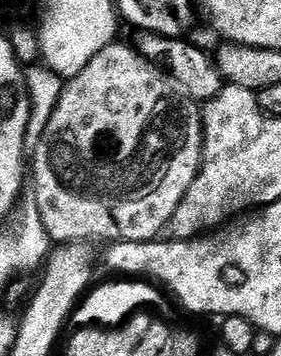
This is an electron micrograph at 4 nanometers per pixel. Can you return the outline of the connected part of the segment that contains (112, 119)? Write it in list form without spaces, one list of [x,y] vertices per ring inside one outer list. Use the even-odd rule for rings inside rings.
[[[120,41],[110,43],[99,57],[91,60],[91,65],[83,69],[73,79],[64,84],[64,91],[59,97],[57,108],[51,114],[51,121],[44,130],[43,139],[39,141],[35,148],[35,156],[31,159],[31,179],[37,182],[37,188],[34,189],[32,198],[41,211],[41,220],[47,229],[50,240],[54,244],[64,245],[68,242],[90,241],[89,239],[109,239],[108,241],[125,242],[139,241],[152,242],[156,240],[163,227],[168,228],[173,222],[175,209],[181,204],[181,201],[191,181],[197,176],[199,166],[199,136],[203,131],[203,111],[196,102],[193,102],[189,96],[169,77],[168,74],[156,62],[149,62],[132,46],[124,47]],[[77,107],[85,107],[77,115]]]

